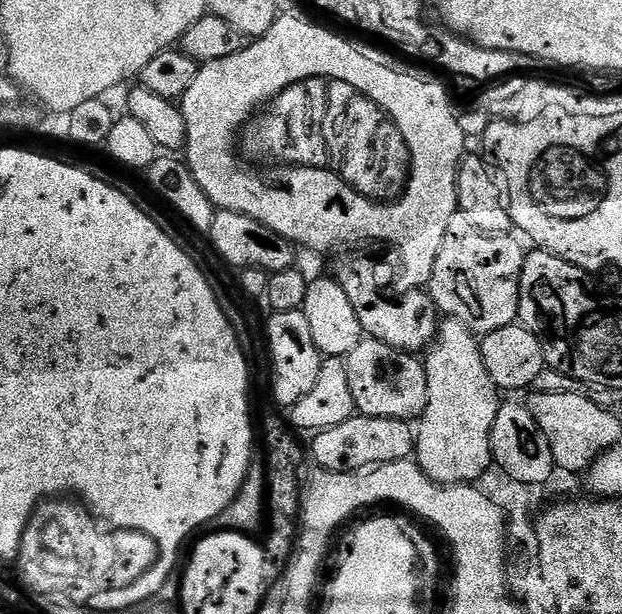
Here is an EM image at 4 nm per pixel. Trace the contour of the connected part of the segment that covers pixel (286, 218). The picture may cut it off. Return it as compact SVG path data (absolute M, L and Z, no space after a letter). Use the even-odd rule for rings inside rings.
M277 16L276 22L261 37L255 38L250 47L238 51L238 55L230 55L227 59L218 59L214 63L200 65L194 83L190 83L190 91L182 99L182 112L186 119L186 139L184 149L186 164L194 175L198 187L206 191L217 210L225 209L246 215L266 227L270 227L278 235L291 241L297 247L305 245L316 253L328 253L339 245L356 245L369 237L372 241L389 241L400 252L404 260L404 270L396 281L395 288L400 291L420 291L427 286L430 275L434 271L434 259L438 259L438 251L442 251L442 243L453 228L452 216L457 216L456 173L460 163L466 156L464 144L466 138L462 127L458 127L457 110L452 110L452 101L448 93L436 81L427 81L424 77L415 77L412 73L399 73L388 65L383 65L376 57L363 53L356 45L351 45L344 37L307 21L304 17ZM328 73L334 77L348 79L350 85L362 95L368 93L368 99L378 111L380 103L394 113L394 123L402 127L404 135L408 135L408 143L414 153L414 175L408 189L408 197L394 207L376 207L360 199L360 189L348 181L344 175L336 173L326 177L320 171L304 171L304 169L284 169L272 171L268 177L258 177L240 169L232 157L232 135L238 123L244 119L246 111L252 107L274 111L278 101L300 85L300 77Z

